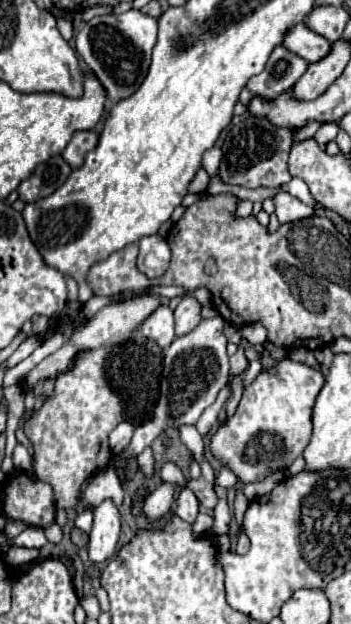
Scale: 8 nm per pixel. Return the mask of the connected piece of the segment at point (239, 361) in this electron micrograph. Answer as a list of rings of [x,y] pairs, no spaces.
[[[242,340],[242,348],[238,348],[238,352],[230,358],[230,378],[234,378],[234,376],[240,376],[244,370],[246,370],[246,366],[248,366],[248,360],[246,360],[246,356],[244,356],[244,348],[252,348],[252,344],[248,344],[248,342],[244,342]]]

